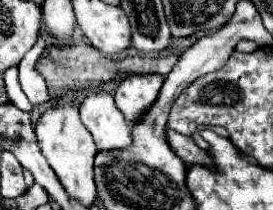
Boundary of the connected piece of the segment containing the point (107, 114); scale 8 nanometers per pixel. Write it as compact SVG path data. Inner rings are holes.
M94 89L80 103L80 117L92 133L98 151L112 151L130 145L130 123L122 119L114 97L108 91Z

